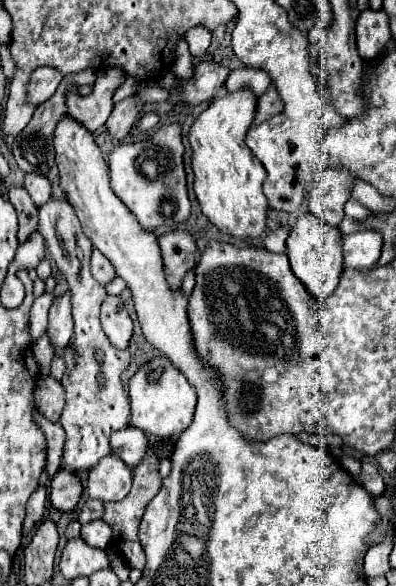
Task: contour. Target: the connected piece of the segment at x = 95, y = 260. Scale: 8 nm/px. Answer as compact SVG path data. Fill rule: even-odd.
M94 248L94 252L92 252L92 266L90 266L90 272L92 272L94 280L100 282L100 284L104 284L104 286L110 284L110 282L116 278L116 272L114 272L110 260L108 260L98 248Z

